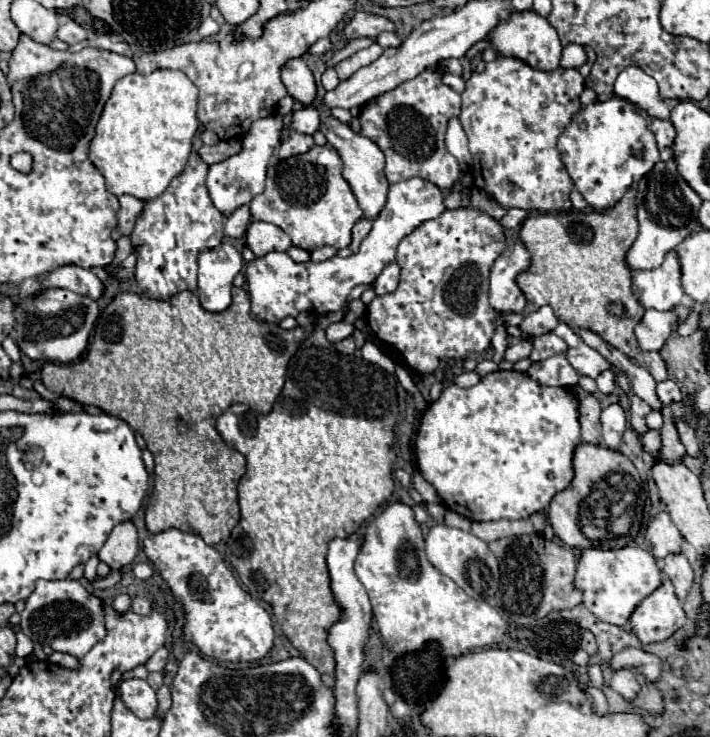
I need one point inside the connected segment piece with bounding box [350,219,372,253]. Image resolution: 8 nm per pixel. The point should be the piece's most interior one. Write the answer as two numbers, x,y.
362,228

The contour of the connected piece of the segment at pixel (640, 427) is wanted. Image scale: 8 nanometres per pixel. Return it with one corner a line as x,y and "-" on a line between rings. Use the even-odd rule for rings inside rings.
632,395
630,397
630,425
634,427
634,431
638,433
638,435
644,435
646,431
648,431
648,427
646,427
646,415
650,413
652,409
650,409
650,405
646,405
646,401
642,401
640,397
636,397
636,395

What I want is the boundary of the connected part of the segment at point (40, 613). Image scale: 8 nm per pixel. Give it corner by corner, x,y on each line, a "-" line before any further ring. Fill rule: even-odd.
40,579
34,593
26,599
26,607
20,613
20,629
32,641
40,645
50,645
54,651
70,653
76,659
82,659
102,637
106,637
104,627
104,601
88,591
88,587
74,579

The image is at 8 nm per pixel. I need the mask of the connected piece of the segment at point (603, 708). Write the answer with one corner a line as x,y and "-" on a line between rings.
590,687
588,693
590,693
590,697
592,697
594,705
596,705
596,713
598,713
598,715
606,715
606,713
608,713
608,703
606,703
604,693
598,691
598,689
594,689
594,687

